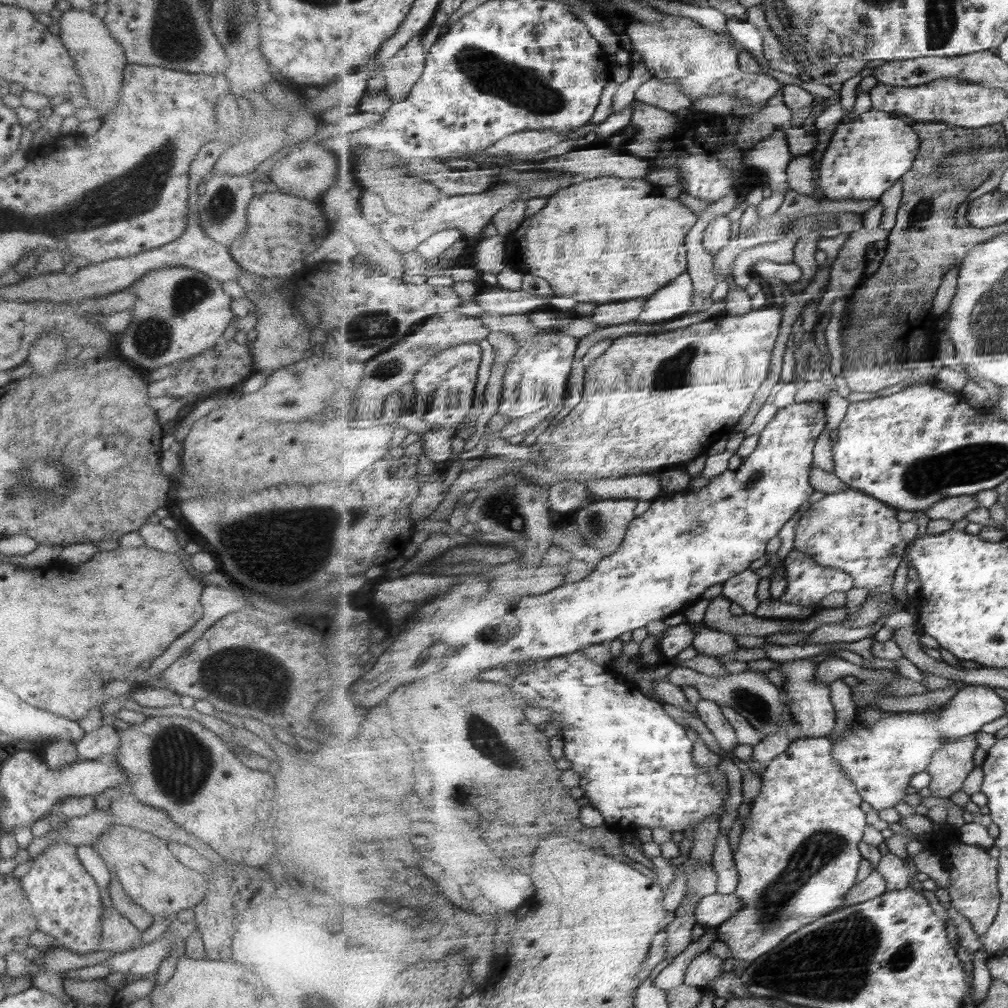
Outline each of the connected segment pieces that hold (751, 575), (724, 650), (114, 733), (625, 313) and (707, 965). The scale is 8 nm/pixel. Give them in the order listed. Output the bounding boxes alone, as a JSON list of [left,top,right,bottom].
[[721,569,762,615],[687,621,742,657],[74,726,119,760],[593,296,651,326],[685,950,725,991]]

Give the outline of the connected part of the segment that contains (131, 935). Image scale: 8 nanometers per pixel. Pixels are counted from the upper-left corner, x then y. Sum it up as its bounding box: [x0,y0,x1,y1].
[97,904,141,952]

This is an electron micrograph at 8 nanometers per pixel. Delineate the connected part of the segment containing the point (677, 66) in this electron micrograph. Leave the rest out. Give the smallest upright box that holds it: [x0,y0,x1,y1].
[626,15,784,104]

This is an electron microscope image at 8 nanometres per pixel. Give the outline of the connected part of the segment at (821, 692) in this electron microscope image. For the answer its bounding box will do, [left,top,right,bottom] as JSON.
[779,659,837,738]

